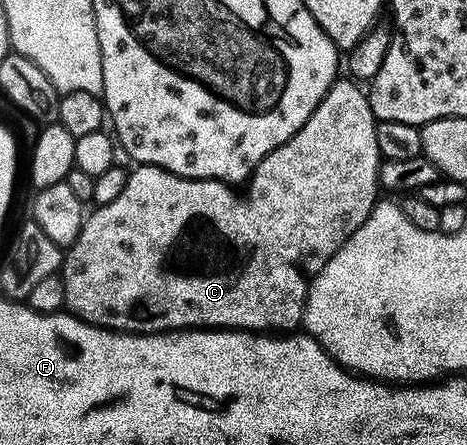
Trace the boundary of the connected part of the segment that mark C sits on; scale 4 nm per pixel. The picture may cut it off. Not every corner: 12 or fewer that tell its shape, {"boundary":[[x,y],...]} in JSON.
{"boundary":[[336,81],[249,179],[130,171],[63,259],[118,334],[295,332],[381,201]]}

